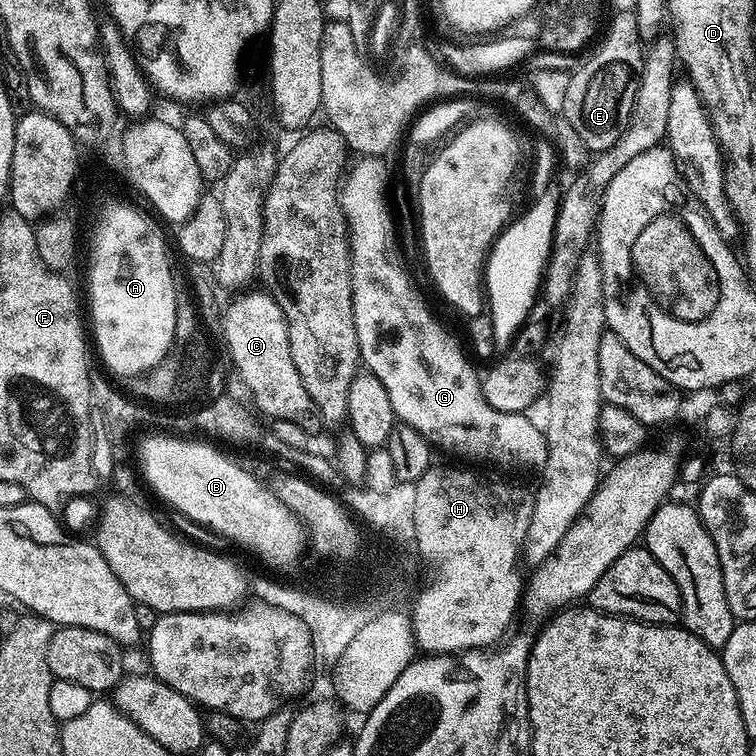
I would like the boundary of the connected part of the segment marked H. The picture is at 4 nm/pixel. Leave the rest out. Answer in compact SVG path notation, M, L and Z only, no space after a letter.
M430 466L426 470L426 474L422 474L422 478L418 478L415 481L420 486L420 489L416 496L416 522L417 522L417 527L419 528L420 539L418 539L414 543L414 548L415 550L417 549L418 551L420 551L421 554L424 555L425 558L428 559L429 562L432 563L434 567L436 567L436 573L433 574L432 581L429 582L428 588L424 586L419 589L419 596L417 598L416 605L413 608L412 629L414 630L414 634L416 635L416 646L417 649L419 649L419 651L424 654L459 654L461 652L470 652L473 650L484 650L487 649L489 646L495 645L497 642L503 641L505 639L504 631L506 631L507 628L511 626L512 619L515 618L516 612L518 616L518 609L521 607L522 604L522 576L520 580L520 574L516 570L516 566L518 566L518 561L520 560L518 555L516 555L516 544L519 544L520 546L520 536L526 535L527 528L531 524L531 512L532 512L532 505L534 500L533 497L530 495L530 492L528 494L527 490L524 488L515 488L514 485L503 484L503 482L500 480L487 480L486 477L475 476L474 473L467 472L467 470L464 468L436 468L436 467L437 466Z

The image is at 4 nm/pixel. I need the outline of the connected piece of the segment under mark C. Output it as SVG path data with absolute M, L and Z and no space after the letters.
M259 291L241 295L241 300L234 301L223 313L223 336L231 363L236 368L240 367L240 376L245 386L256 395L255 407L261 413L269 412L274 419L297 424L300 428L321 427L322 421L314 402L310 394L306 394L306 386L302 386L298 370L294 370L288 324L282 310L267 291Z

